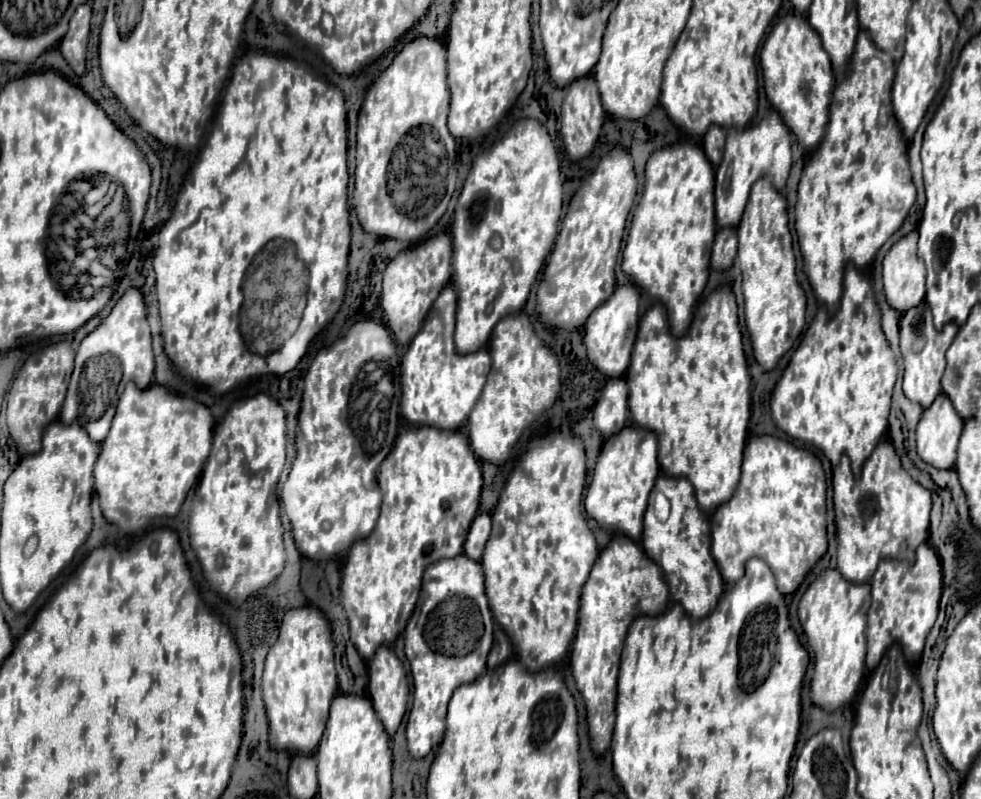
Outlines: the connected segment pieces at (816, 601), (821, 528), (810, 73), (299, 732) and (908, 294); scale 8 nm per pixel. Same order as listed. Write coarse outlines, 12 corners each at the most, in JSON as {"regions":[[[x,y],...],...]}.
{"regions":[[[812,580],[798,618],[816,660],[810,696],[834,710],[866,668],[868,580]],[[750,436],[710,516],[728,584],[764,560],[792,594],[828,550],[808,450]],[[802,12],[760,50],[764,90],[804,150],[828,122],[836,76]],[[318,606],[286,612],[264,662],[270,746],[314,752],[338,692]],[[918,232],[884,258],[884,290],[904,314],[924,300]]]}

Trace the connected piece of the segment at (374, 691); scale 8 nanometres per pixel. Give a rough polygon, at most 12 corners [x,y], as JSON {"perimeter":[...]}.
{"perimeter":[[390,646],[368,660],[368,694],[392,736],[408,678]]}

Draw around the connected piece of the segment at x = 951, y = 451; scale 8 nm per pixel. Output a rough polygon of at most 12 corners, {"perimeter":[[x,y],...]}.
{"perimeter":[[940,394],[916,426],[918,456],[952,468],[964,420]]}

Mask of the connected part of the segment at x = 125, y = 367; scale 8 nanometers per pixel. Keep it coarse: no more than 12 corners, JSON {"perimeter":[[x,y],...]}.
{"perimeter":[[128,288],[76,352],[60,420],[108,434],[128,380],[152,384],[144,296]]}

